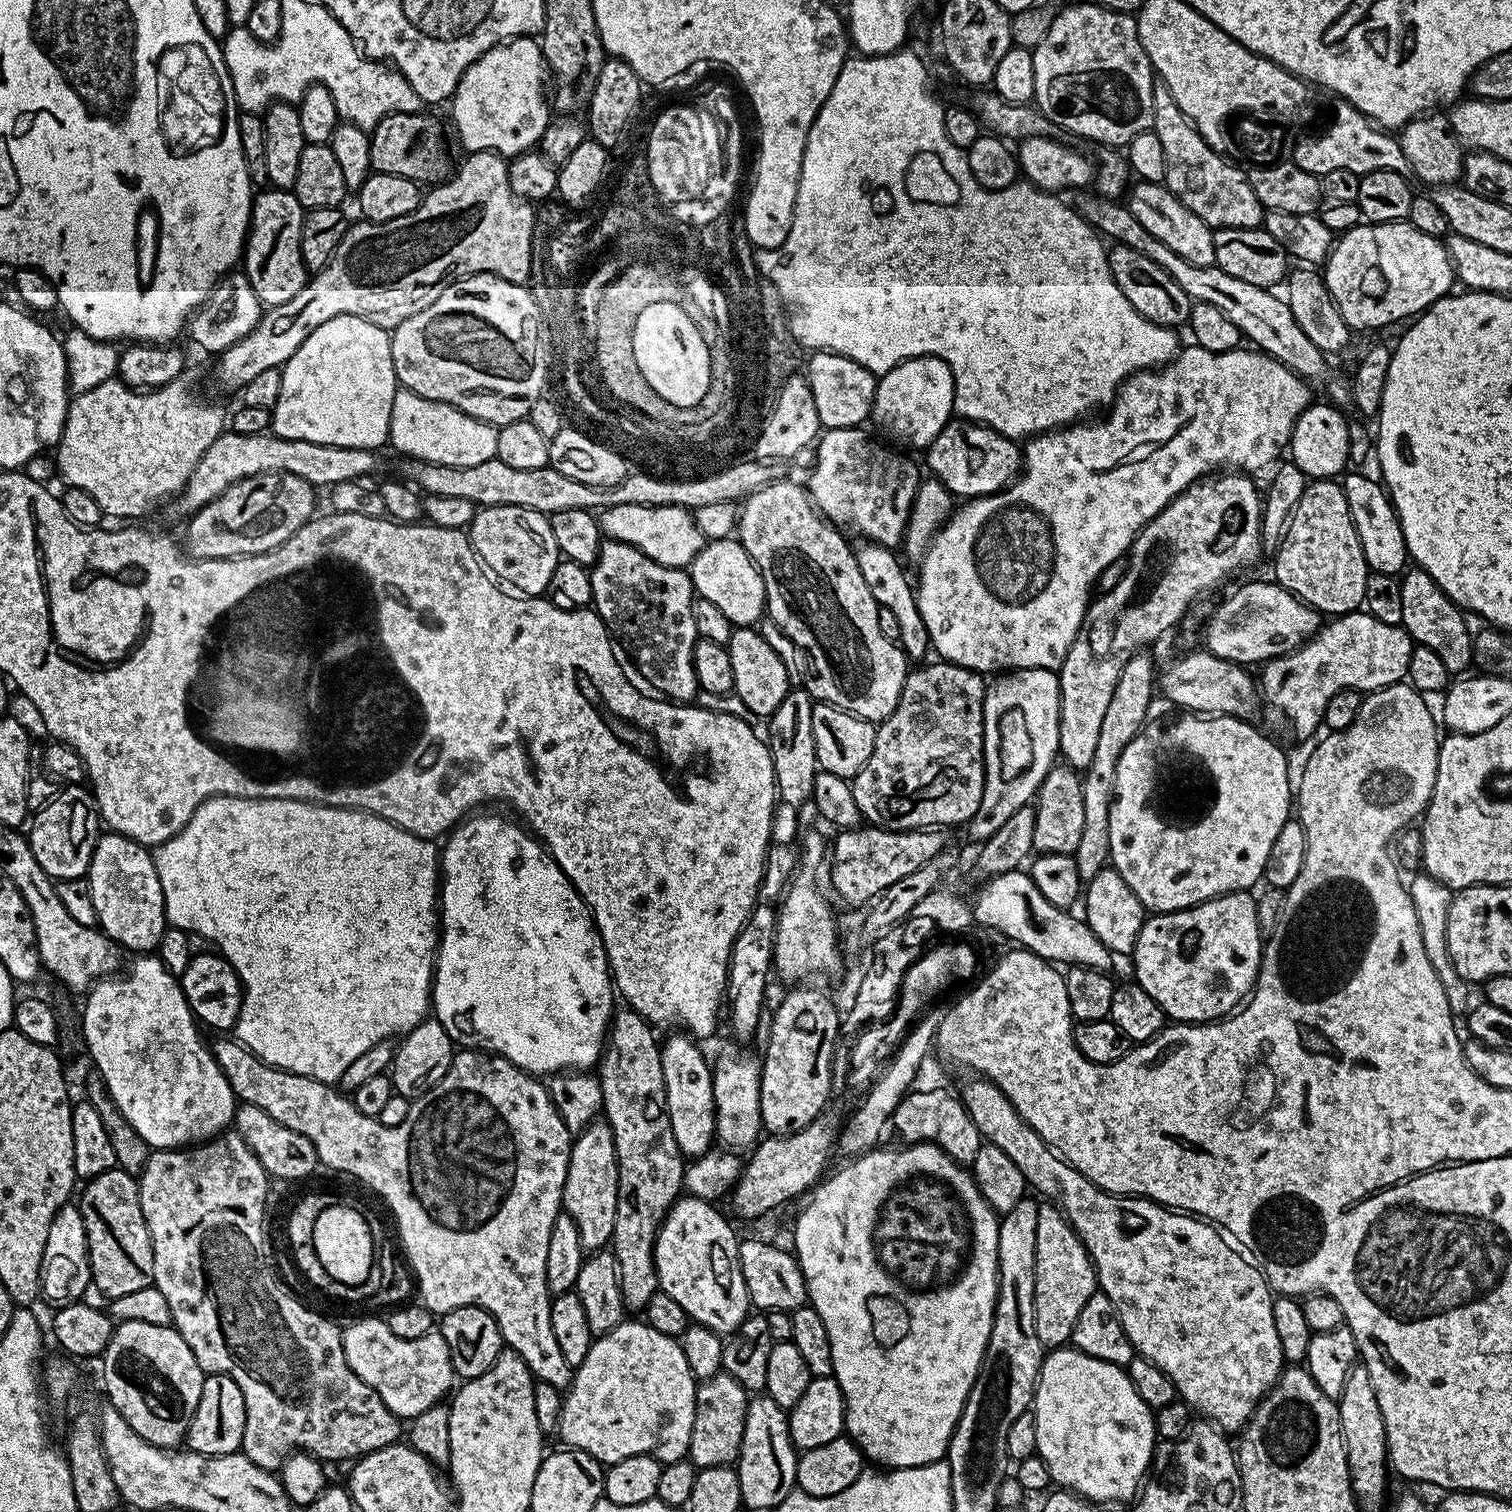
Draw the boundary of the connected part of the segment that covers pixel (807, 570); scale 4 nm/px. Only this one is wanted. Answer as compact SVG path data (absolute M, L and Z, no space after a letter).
M791 479L776 480L773 484L766 485L762 490L752 493L743 501L738 512L738 536L744 545L744 549L750 554L750 558L755 562L756 569L762 574L764 583L764 598L766 601L766 616L772 620L794 642L796 651L806 661L806 680L808 684L806 691L813 701L832 704L836 708L841 708L847 712L852 712L864 720L879 722L885 720L898 706L898 698L902 694L904 679L910 671L910 661L904 654L904 649L899 643L893 642L882 634L882 629L878 626L878 610L881 605L877 604L874 594L870 594L870 586L866 586L866 578L862 578L862 570L858 570L858 562L853 545L848 545L845 533L837 528L835 524L828 523L819 512L816 505L812 503L807 491L796 484L791 484Z

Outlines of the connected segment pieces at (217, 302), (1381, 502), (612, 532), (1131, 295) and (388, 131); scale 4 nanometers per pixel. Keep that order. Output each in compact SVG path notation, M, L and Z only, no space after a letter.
M236 270L223 276L212 287L212 292L204 299L203 304L189 316L186 336L189 336L198 347L205 348L213 354L219 354L237 344L242 338L246 338L246 334L250 334L254 326L258 326L265 311L265 305L260 303L258 294L254 294L254 286L250 286L248 277L243 271Z
M1360 470L1352 471L1343 477L1342 487L1346 494L1346 506L1350 506L1350 518L1354 522L1354 530L1360 539L1362 554L1366 558L1369 569L1391 576L1403 573L1410 557L1400 519L1388 496L1388 489L1379 479L1371 480L1370 477L1363 476Z
M614 506L599 513L600 531L607 539L626 542L642 554L654 558L667 568L687 569L706 543L698 530L695 515L689 509L678 506Z
M1125 244L1109 247L1108 261L1118 290L1126 294L1126 302L1130 302L1130 306L1134 306L1134 310L1138 310L1142 318L1173 330L1180 330L1180 327L1183 329L1187 325L1194 302L1188 297L1186 290L1182 290L1182 286L1178 286L1178 282L1174 282L1174 278L1166 274L1166 270L1162 270L1162 266L1150 262L1150 258L1138 254L1138 250L1130 250L1130 246Z
M390 114L370 129L370 162L373 172L398 174L417 182L443 181L449 175L448 152L444 149L444 128L436 120L427 120L424 114Z

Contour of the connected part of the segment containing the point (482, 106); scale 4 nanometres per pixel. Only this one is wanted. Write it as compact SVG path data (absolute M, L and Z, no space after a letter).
M518 36L515 40L509 40L503 44L495 44L490 51L482 54L468 69L462 74L462 78L456 87L456 95L450 101L452 107L452 124L456 127L456 136L460 139L460 144L464 148L468 148L469 153L474 152L499 152L505 158L515 158L521 152L526 152L535 149L540 143L540 133L548 124L550 119L550 104L546 99L546 90L544 94L544 80L546 76L546 65L544 63L544 54L540 51L539 43L535 39L527 36Z

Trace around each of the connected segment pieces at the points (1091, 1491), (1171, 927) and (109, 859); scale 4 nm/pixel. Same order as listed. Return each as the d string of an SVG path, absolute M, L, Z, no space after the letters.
M1071 1346L1051 1349L1051 1351L1045 1355L1044 1361L1040 1364L1040 1376L1036 1380L1034 1411L1036 1414L1036 1425L1038 1426L1036 1455L1042 1457L1046 1462L1046 1466L1052 1475L1053 1485L1059 1486L1061 1489L1070 1492L1075 1492L1076 1495L1083 1496L1085 1500L1093 1502L1128 1499L1128 1501L1131 1501L1133 1497L1137 1495L1138 1489L1141 1487L1146 1473L1151 1469L1152 1454L1155 1452L1158 1443L1158 1437L1156 1435L1156 1418L1153 1409L1148 1408L1146 1402L1142 1402L1142 1398L1138 1398L1138 1390L1134 1390L1134 1386L1130 1382L1127 1371L1125 1371L1121 1365L1111 1364L1105 1360L1099 1360L1090 1354L1080 1352L1078 1349Z
M1248 890L1230 892L1181 912L1149 915L1136 939L1134 980L1162 1006L1165 1017L1176 1022L1215 1022L1253 991L1261 955L1256 896Z
M105 831L96 841L96 849L86 879L90 886L90 896L94 898L94 914L100 931L109 936L121 949L129 948L132 954L155 953L168 924L168 916L164 912L162 882L158 878L153 853L145 845L134 842L121 832Z

